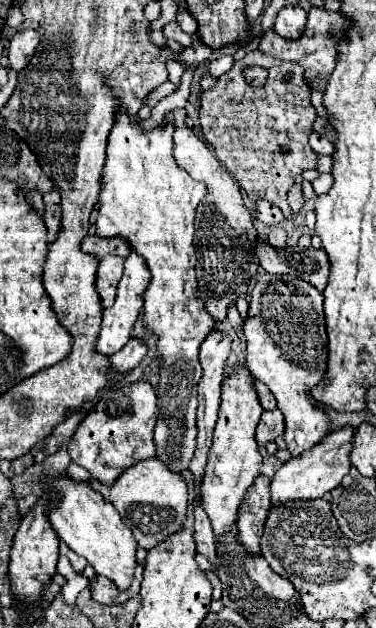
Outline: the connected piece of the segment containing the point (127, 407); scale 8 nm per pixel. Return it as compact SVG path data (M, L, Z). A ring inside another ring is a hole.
M137 380L131 384L117 384L103 392L101 400L81 420L67 450L75 464L91 472L95 480L111 486L121 472L133 464L155 456L153 428L157 422L157 396L149 382Z

